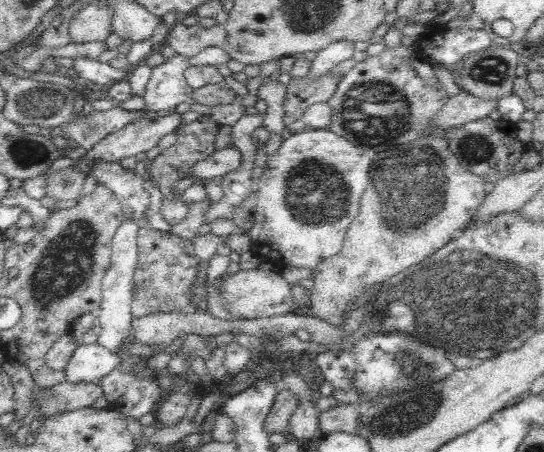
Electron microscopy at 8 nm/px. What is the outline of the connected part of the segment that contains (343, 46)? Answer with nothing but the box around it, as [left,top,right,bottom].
[306,40,354,78]

